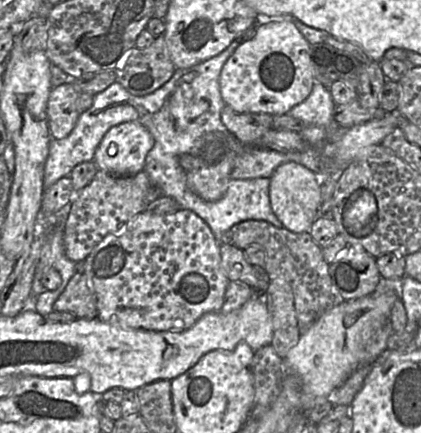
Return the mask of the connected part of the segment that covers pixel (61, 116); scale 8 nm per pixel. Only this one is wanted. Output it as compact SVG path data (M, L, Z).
M72 80L51 90L47 105L51 139L63 139L75 127L80 116L77 109L79 96L80 93L76 90Z

